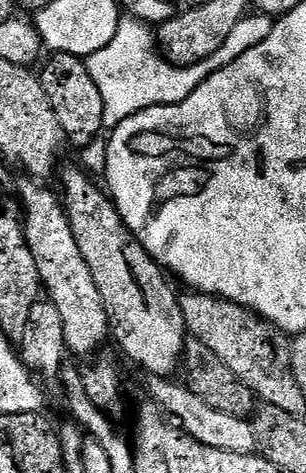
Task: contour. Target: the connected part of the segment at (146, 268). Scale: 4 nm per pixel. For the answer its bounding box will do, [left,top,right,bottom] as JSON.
[59,168,189,377]

